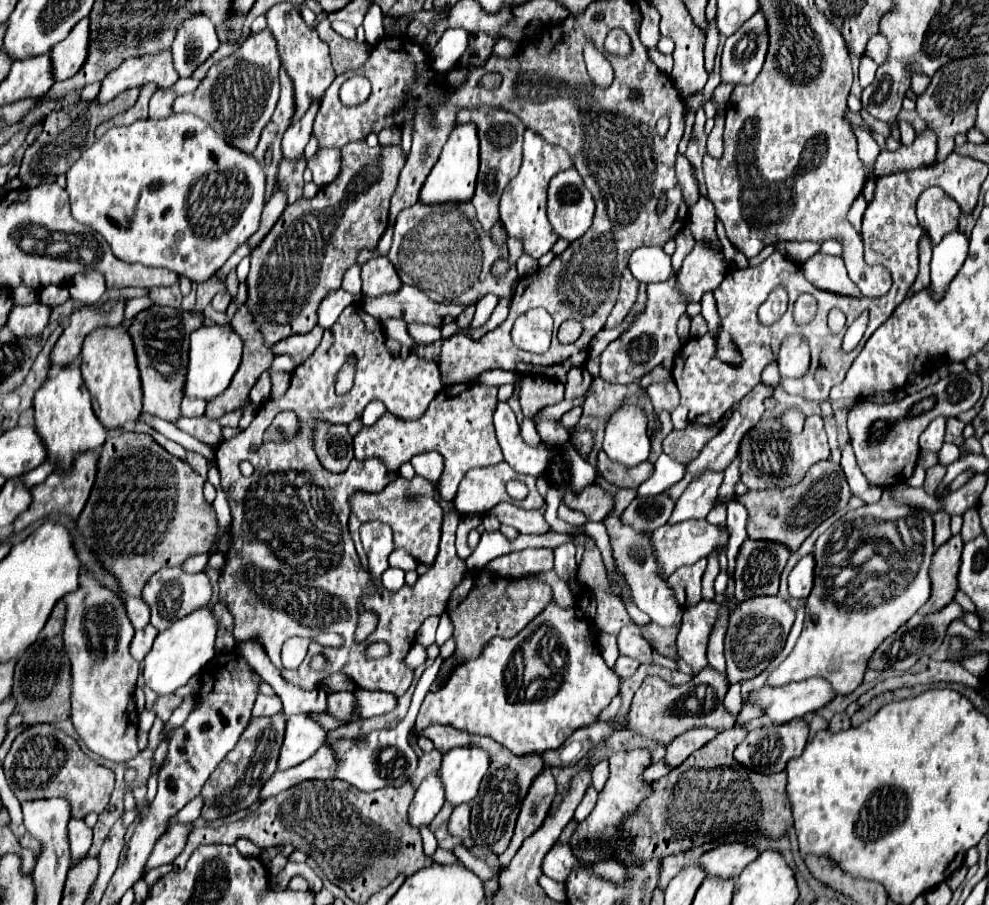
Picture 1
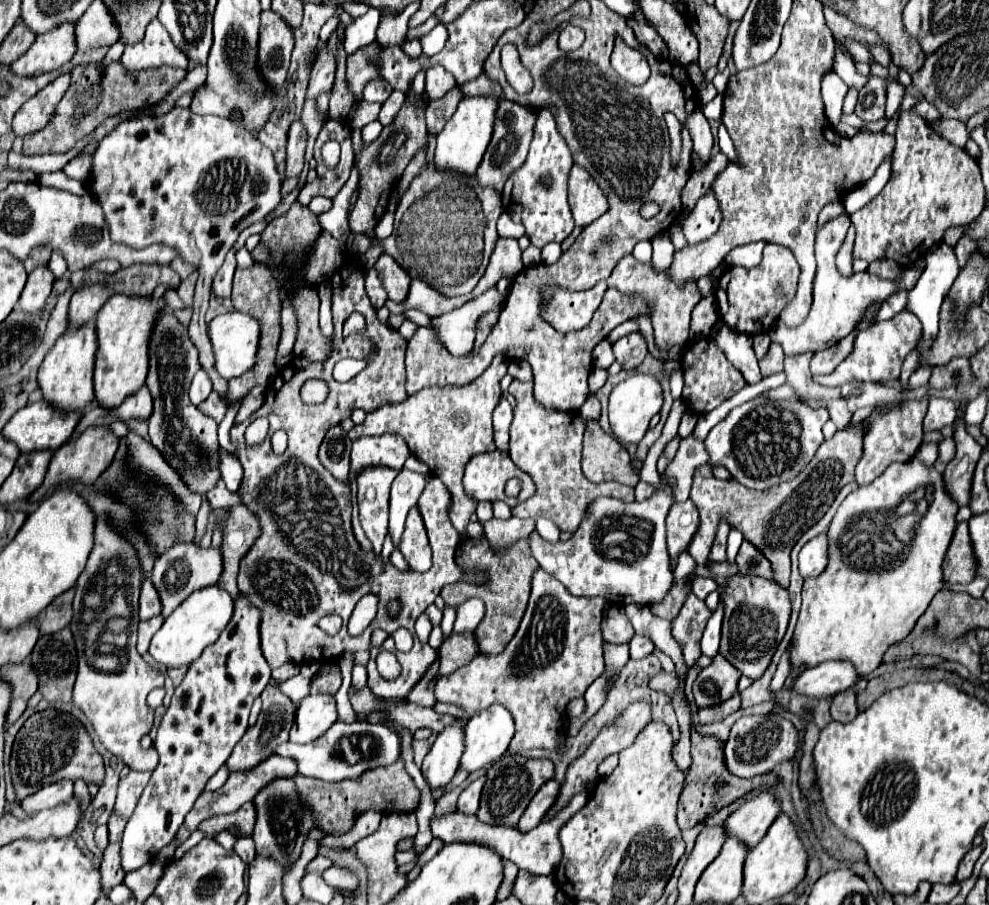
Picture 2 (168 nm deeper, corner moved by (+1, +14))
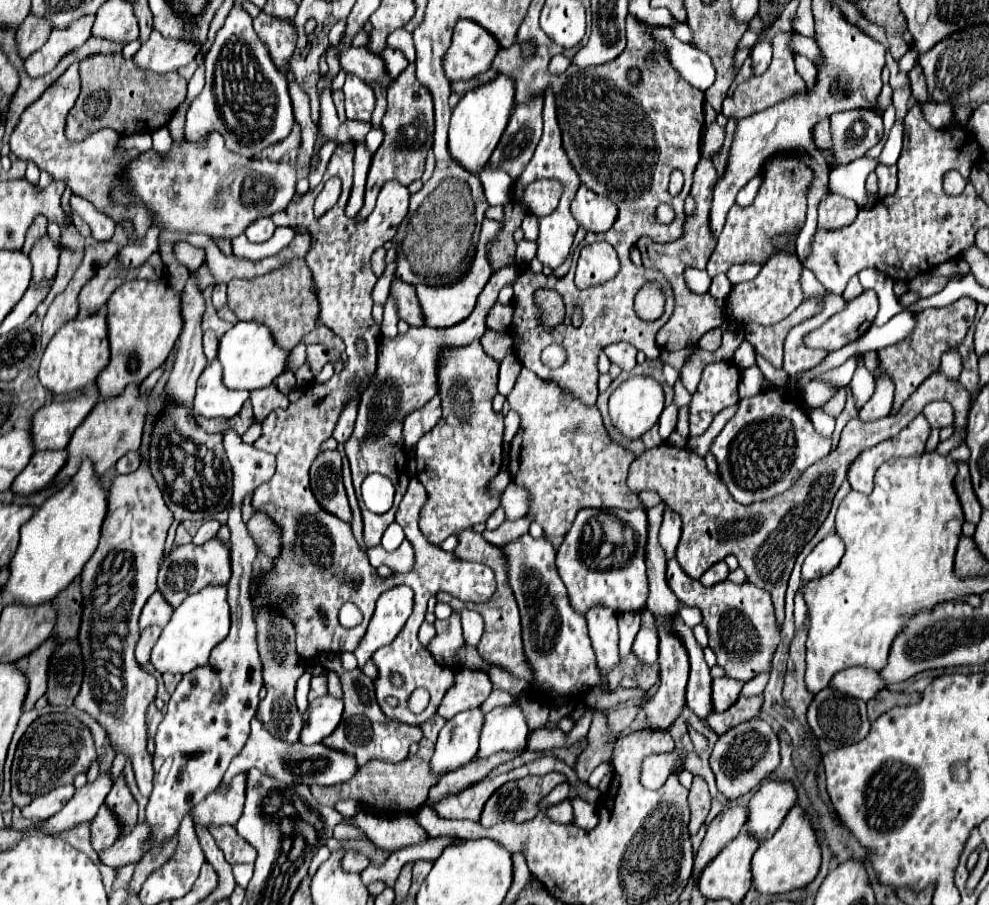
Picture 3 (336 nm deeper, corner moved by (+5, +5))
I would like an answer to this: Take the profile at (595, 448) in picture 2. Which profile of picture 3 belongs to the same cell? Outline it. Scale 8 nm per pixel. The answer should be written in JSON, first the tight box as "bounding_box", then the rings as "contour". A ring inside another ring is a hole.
{"bounding_box":[626,373,970,625],"contour":[[[934,373],[904,401],[904,407],[900,407],[896,415],[886,415],[882,419],[868,423],[860,421],[858,417],[850,419],[842,431],[838,447],[832,449],[824,459],[810,465],[788,491],[768,501],[752,505],[742,505],[734,501],[722,479],[718,475],[708,473],[702,457],[696,457],[688,449],[676,449],[666,443],[648,449],[640,457],[636,457],[630,465],[626,483],[632,493],[656,491],[666,501],[666,505],[682,517],[682,539],[676,551],[676,559],[692,579],[700,579],[700,575],[708,567],[712,567],[726,555],[730,553],[736,555],[748,581],[760,589],[766,589],[772,595],[776,617],[778,623],[782,625],[784,593],[794,561],[802,551],[802,547],[814,537],[818,527],[824,523],[838,487],[848,479],[848,467],[852,459],[856,459],[860,451],[894,437],[908,425],[908,421],[912,421],[918,413],[922,413],[924,405],[936,399],[948,401],[952,405],[953,427],[956,431],[964,431],[968,425],[968,409],[970,409],[968,391],[958,381],[950,381],[944,375]]]}

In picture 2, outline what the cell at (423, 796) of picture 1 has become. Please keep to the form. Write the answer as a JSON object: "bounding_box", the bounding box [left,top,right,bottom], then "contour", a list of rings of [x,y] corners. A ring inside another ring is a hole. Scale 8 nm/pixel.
{"bounding_box":[422,720,464,788],"contour":[[[456,720],[446,726],[434,740],[430,752],[424,758],[422,774],[430,788],[446,786],[460,766],[464,754],[464,722]]]}

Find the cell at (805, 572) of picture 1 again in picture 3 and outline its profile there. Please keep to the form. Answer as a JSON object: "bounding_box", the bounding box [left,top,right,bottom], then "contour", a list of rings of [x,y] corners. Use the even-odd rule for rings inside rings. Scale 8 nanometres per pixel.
{"bounding_box":[802,533,844,581],"contour":[[[830,533],[804,559],[802,581],[812,581],[812,579],[820,579],[828,575],[840,563],[842,555],[844,555],[844,543],[840,541],[838,535]]]}

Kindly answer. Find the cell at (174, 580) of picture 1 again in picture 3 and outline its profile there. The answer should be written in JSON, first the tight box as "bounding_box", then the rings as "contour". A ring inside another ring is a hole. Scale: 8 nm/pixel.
{"bounding_box":[158,539,230,609],"contour":[[[210,539],[204,545],[188,543],[188,545],[174,549],[160,565],[158,591],[164,595],[164,599],[170,603],[170,607],[176,609],[188,595],[192,595],[208,585],[226,585],[228,579],[230,579],[230,551],[222,541]]]}

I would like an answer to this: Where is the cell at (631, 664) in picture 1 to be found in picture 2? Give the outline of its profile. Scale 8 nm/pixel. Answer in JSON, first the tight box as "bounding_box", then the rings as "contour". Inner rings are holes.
{"bounding_box":[630,636,654,660],"contour":[[[634,636],[630,640],[630,658],[634,658],[634,660],[652,654],[652,650],[654,650],[654,642],[646,636]]]}

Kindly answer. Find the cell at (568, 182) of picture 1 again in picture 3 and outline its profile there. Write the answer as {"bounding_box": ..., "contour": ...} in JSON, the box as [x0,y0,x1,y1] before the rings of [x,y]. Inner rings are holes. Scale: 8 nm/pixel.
{"bounding_box":[570,185,618,233],"contour":[[[584,185],[576,191],[576,197],[570,203],[570,211],[578,219],[580,227],[594,233],[608,231],[618,215],[618,209],[610,199],[590,191]]]}

